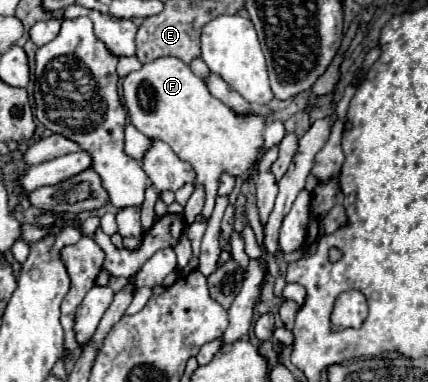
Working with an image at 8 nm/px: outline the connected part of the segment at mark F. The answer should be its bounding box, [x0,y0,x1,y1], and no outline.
[122,58,264,270]

